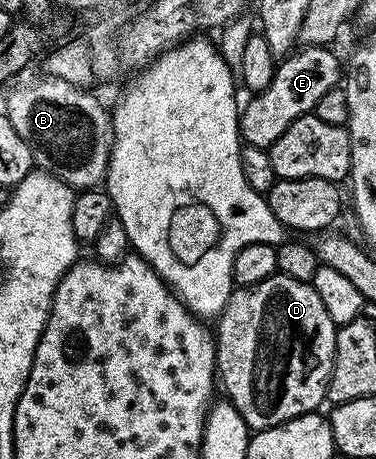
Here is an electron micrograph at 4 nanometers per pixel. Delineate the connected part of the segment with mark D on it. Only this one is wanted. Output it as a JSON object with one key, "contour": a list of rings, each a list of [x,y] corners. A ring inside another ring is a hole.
{"contour":[[[277,273],[268,280],[260,280],[255,286],[235,289],[218,315],[216,325],[216,374],[221,389],[222,386],[226,389],[225,397],[231,406],[243,405],[242,361],[246,361],[244,417],[251,431],[267,430],[296,416],[315,413],[321,407],[318,405],[327,401],[326,386],[334,367],[338,331],[311,283]]]}

